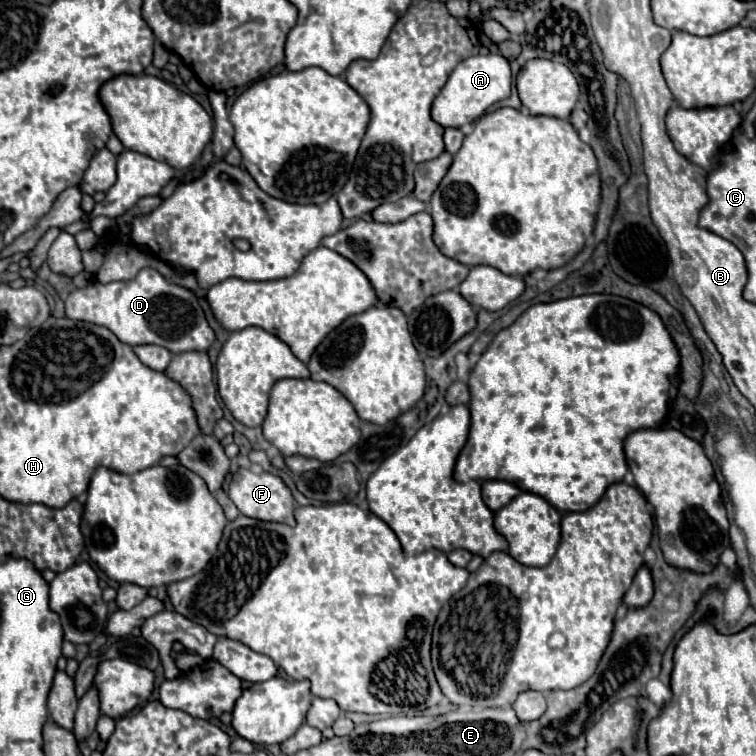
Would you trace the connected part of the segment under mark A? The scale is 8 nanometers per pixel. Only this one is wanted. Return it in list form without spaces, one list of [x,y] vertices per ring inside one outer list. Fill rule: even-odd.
[[[497,53],[475,55],[475,57],[461,61],[453,69],[445,87],[441,89],[441,93],[435,97],[431,105],[431,117],[435,123],[439,123],[445,129],[447,127],[461,129],[463,125],[471,125],[473,121],[477,121],[487,111],[487,107],[491,107],[493,103],[507,99],[509,93],[511,93],[509,61]]]

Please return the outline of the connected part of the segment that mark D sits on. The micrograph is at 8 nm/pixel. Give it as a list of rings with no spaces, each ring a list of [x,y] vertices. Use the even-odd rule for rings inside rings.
[[[151,267],[141,269],[133,281],[115,281],[107,285],[93,281],[85,289],[75,289],[65,299],[65,311],[69,319],[107,327],[119,341],[131,347],[159,345],[177,355],[185,351],[207,351],[215,341],[213,329],[207,325],[197,297],[185,287],[167,283]]]

